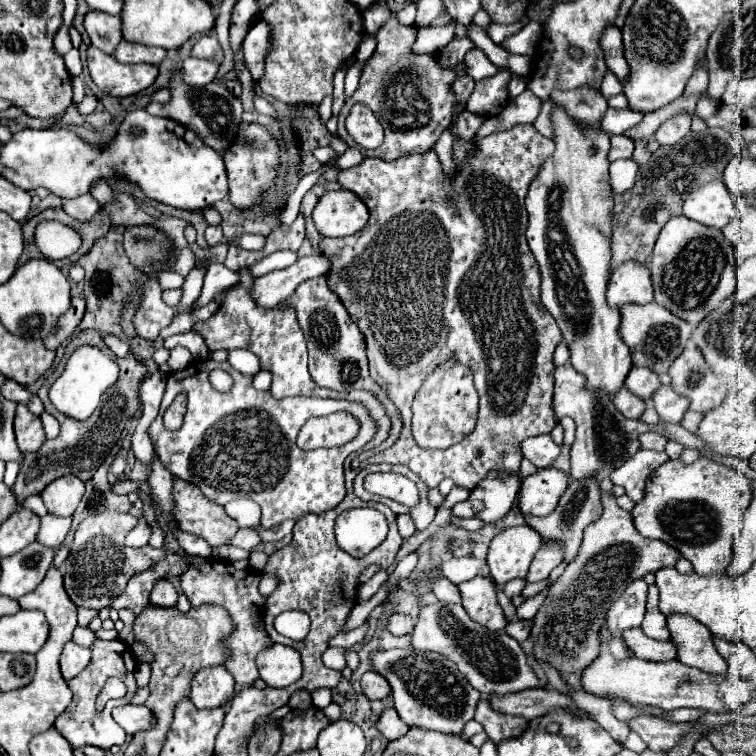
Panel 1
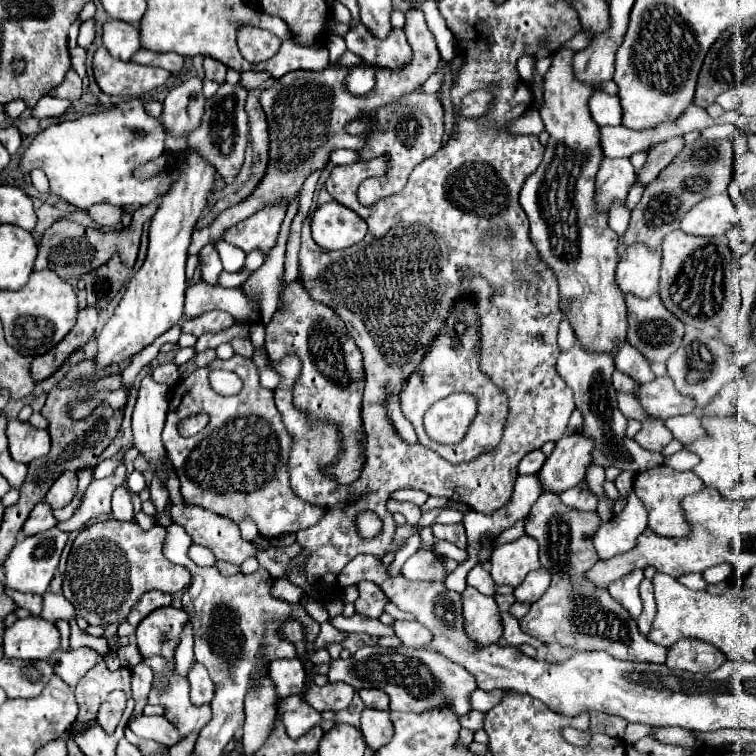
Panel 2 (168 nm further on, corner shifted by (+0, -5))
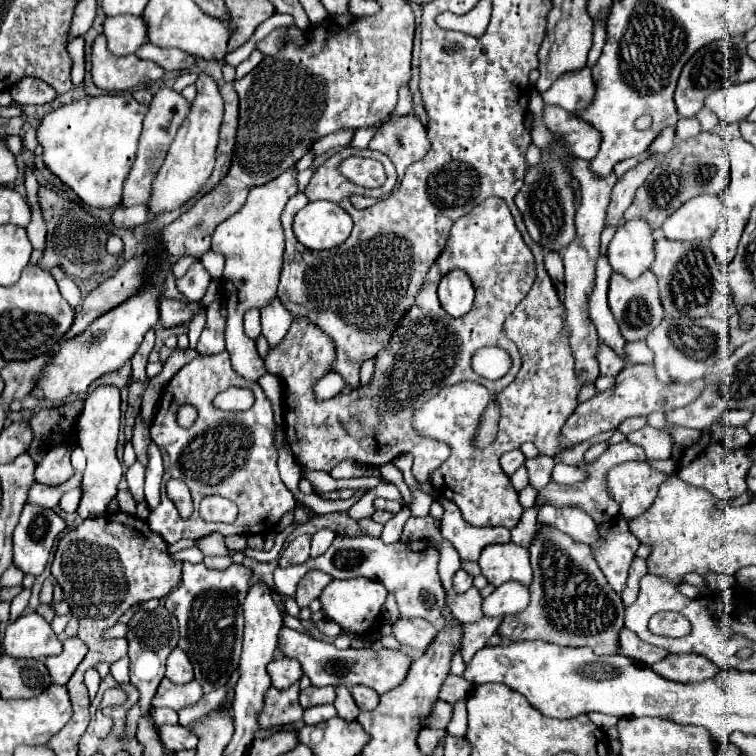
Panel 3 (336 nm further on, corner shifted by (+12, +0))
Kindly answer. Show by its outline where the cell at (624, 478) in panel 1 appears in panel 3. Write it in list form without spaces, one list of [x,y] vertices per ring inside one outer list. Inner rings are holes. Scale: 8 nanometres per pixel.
[[[624,516],[598,526],[598,540],[592,544],[592,552],[616,594],[622,594],[626,588],[628,568],[636,556],[638,546],[640,542],[628,530],[628,520]]]

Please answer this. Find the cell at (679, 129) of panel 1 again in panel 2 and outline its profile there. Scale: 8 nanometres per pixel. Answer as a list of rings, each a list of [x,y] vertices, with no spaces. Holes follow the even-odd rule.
[[[672,137],[668,141],[658,143],[646,159],[646,165],[636,173],[636,181],[646,187],[648,183],[652,183],[662,169],[666,169],[670,165],[670,161],[680,153],[680,149],[684,147],[684,139],[682,137]]]

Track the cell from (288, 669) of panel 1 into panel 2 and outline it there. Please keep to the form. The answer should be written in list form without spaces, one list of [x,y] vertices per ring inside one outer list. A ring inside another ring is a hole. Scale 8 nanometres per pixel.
[[[276,659],[270,665],[270,677],[276,683],[278,697],[296,695],[304,689],[306,669],[302,661],[288,661],[288,659]]]

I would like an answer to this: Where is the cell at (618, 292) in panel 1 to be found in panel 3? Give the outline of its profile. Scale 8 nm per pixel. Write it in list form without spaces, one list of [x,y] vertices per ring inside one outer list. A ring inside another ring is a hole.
[[[644,220],[622,224],[608,246],[608,262],[624,278],[640,278],[654,262],[654,234],[650,226]]]

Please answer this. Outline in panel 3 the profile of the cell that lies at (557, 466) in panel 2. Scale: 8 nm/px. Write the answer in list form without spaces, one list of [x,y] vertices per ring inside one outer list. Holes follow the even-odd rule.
[[[632,364],[626,366],[618,376],[616,384],[612,390],[606,390],[602,394],[596,394],[588,402],[580,404],[574,414],[566,420],[562,432],[560,432],[560,450],[574,448],[576,444],[594,438],[600,432],[614,430],[618,428],[620,422],[632,416],[648,416],[652,412],[670,412],[674,408],[690,404],[704,388],[704,380],[692,382],[692,384],[662,384],[656,374],[652,364]]]

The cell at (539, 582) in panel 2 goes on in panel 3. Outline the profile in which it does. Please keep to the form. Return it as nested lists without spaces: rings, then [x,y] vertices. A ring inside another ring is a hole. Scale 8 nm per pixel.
[[[504,582],[488,598],[484,598],[482,610],[486,616],[506,616],[518,614],[530,604],[530,588],[524,584]]]

